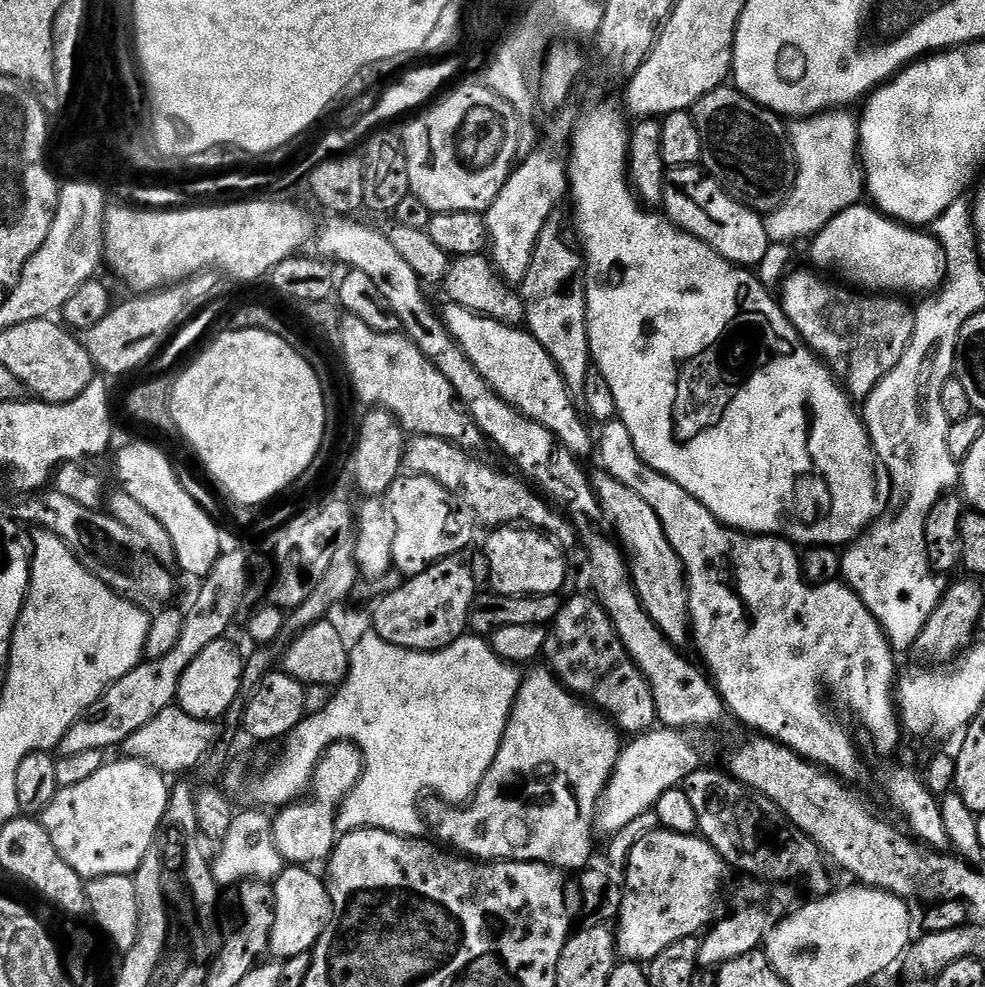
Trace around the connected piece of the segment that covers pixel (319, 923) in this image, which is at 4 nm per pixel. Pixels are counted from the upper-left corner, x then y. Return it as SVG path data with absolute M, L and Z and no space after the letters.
M289 865L281 869L272 884L273 922L268 948L280 952L279 959L285 961L292 956L309 952L320 940L330 915L329 898L325 881L301 865Z

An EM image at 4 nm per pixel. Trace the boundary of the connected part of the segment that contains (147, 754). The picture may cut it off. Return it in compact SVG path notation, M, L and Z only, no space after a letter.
M173 706L150 718L142 730L134 730L134 734L130 734L130 738L126 738L122 745L122 752L129 760L146 762L154 766L154 770L163 772L165 777L176 778L180 776L179 772L188 772L198 766L200 768L205 763L217 747L215 744L220 740L220 730L222 728L217 721L199 720Z

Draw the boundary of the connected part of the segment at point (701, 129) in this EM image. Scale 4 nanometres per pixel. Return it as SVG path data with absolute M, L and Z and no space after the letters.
M721 86L710 90L710 94L706 94L702 98L698 98L698 102L691 108L691 114L694 118L694 126L698 126L698 135L702 138L702 154L700 155L700 164L708 175L713 176L739 204L745 204L747 208L753 208L754 211L761 214L773 212L778 206L782 206L786 202L786 198L792 192L792 184L796 180L796 159L792 153L792 143L788 141L788 129L785 121L776 113L771 112L768 108L763 108L760 104L756 104L748 96L743 96L740 89L735 86Z

